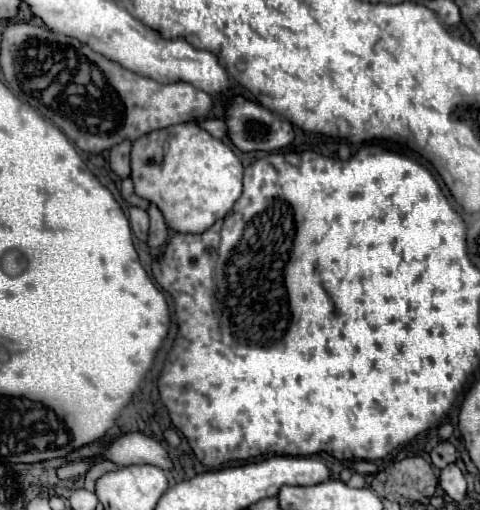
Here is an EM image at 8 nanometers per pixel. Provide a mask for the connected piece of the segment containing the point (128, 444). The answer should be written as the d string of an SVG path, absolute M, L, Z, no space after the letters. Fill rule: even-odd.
M129 432L113 440L107 450L103 452L103 458L117 464L117 466L129 466L129 464L153 464L163 470L169 470L173 464L169 456L165 458L165 448L139 432Z

